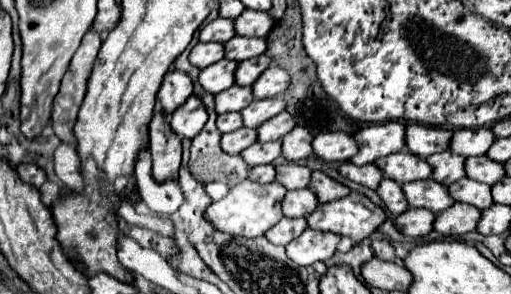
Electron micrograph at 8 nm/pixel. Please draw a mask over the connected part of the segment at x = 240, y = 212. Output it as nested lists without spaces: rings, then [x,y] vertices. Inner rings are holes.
[[[241,181],[237,183],[227,197],[215,201],[213,205],[209,205],[209,209],[205,211],[205,217],[221,231],[227,231],[231,235],[243,235],[243,237],[259,237],[265,235],[275,223],[279,223],[279,219],[283,217],[283,197],[287,195],[287,189],[283,189],[283,185],[277,183],[255,183],[255,181]]]

